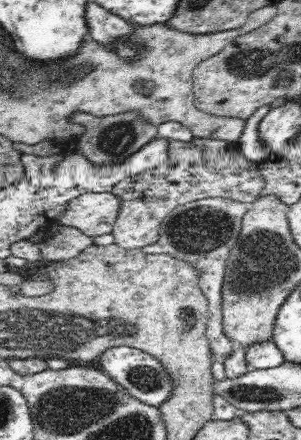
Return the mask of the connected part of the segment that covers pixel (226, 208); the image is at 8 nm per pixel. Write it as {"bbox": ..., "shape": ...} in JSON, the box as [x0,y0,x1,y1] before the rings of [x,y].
{"bbox":[143,197,250,362],"shape":[[[220,197],[202,198],[177,206],[164,217],[156,243],[143,248],[146,253],[164,253],[182,259],[198,269],[198,285],[209,303],[208,330],[205,334],[214,362],[224,360],[237,345],[227,338],[223,328],[222,288],[228,258],[240,234],[242,217],[250,207],[249,203]]]}

